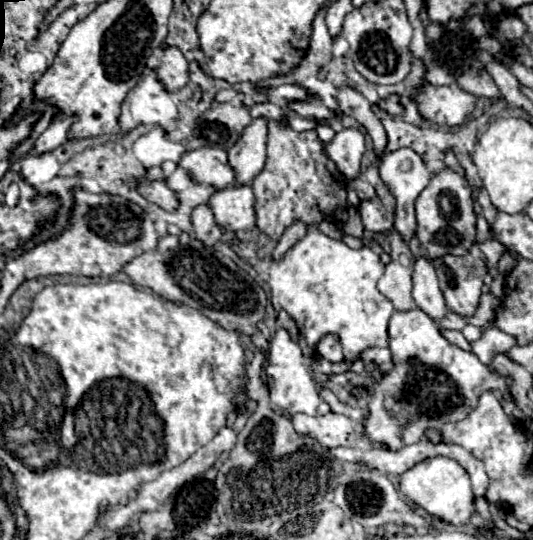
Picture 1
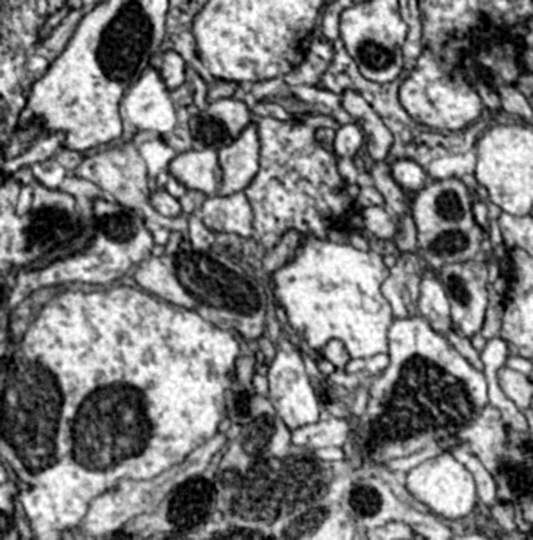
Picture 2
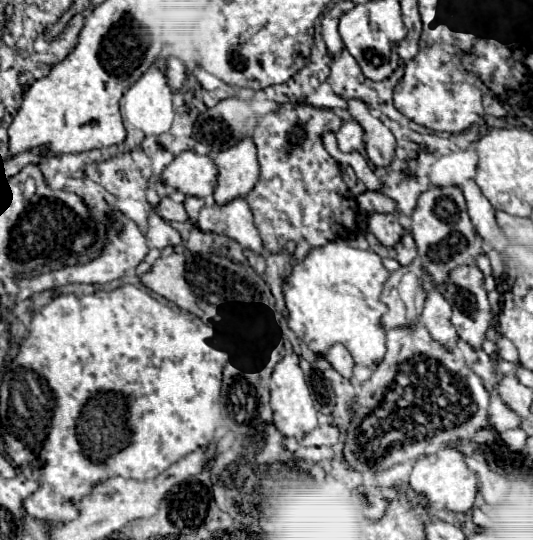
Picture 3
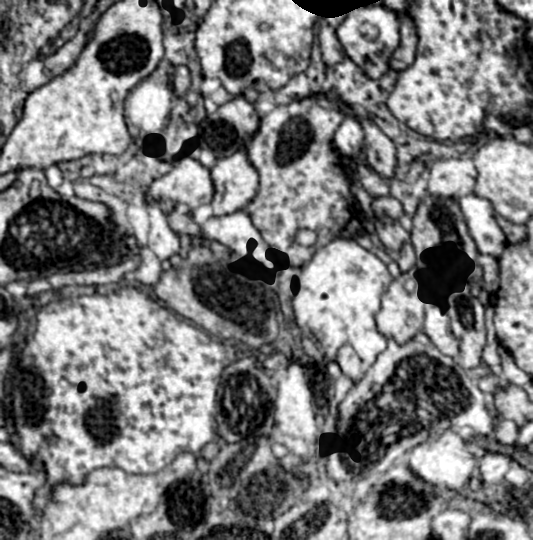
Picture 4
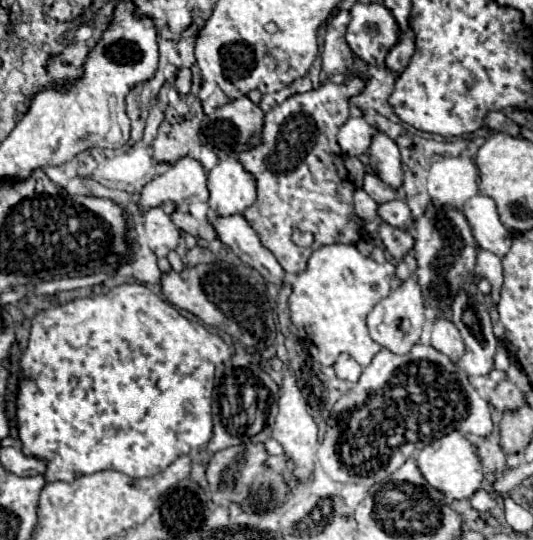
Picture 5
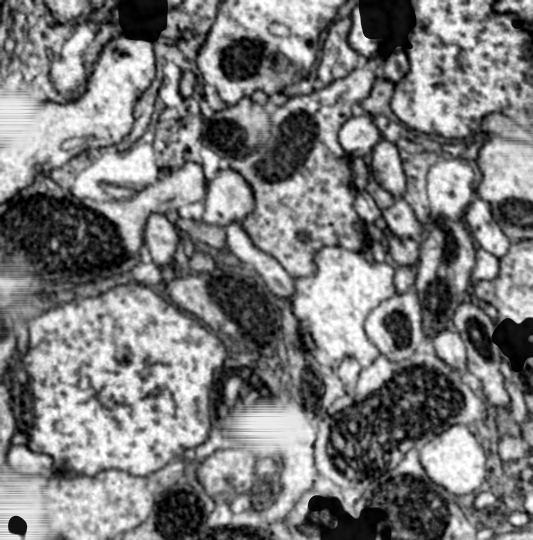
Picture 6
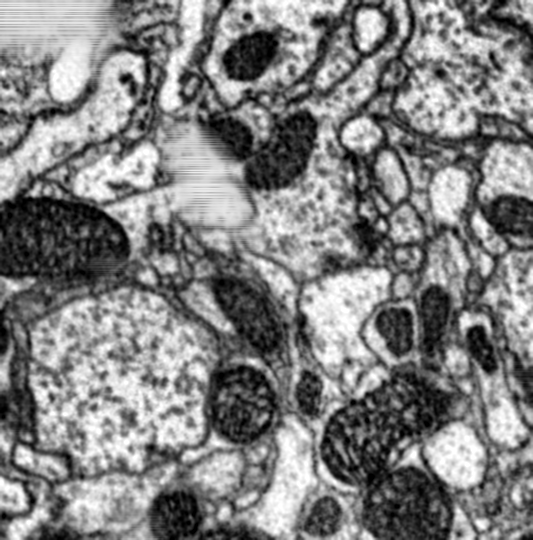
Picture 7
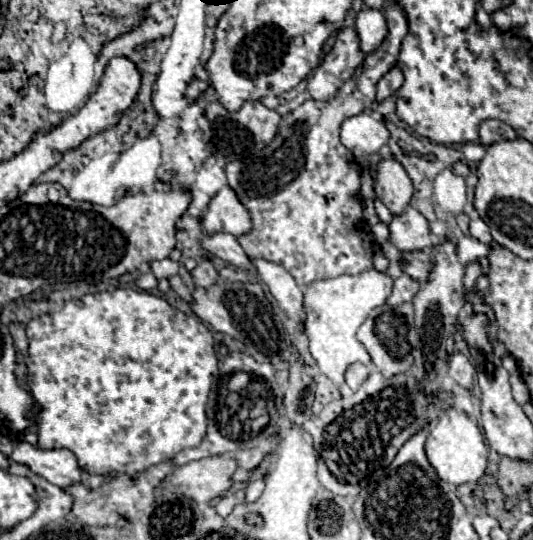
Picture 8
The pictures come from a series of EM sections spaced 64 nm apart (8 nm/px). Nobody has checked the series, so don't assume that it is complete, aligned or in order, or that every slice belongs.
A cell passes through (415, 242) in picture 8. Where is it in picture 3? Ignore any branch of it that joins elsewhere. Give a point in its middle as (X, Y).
(373, 202)

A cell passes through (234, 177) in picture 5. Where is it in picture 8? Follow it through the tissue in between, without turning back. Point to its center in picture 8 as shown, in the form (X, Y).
(226, 214)

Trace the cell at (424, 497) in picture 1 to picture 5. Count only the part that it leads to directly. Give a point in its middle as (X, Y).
(452, 466)

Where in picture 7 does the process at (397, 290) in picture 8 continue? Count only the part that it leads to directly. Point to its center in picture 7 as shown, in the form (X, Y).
(404, 285)

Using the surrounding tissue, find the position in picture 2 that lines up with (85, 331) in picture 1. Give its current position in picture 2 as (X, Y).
(88, 338)

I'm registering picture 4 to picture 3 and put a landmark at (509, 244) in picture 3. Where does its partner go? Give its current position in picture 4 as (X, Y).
(504, 246)

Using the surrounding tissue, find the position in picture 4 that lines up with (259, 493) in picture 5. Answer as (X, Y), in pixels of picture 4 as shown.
(257, 494)

